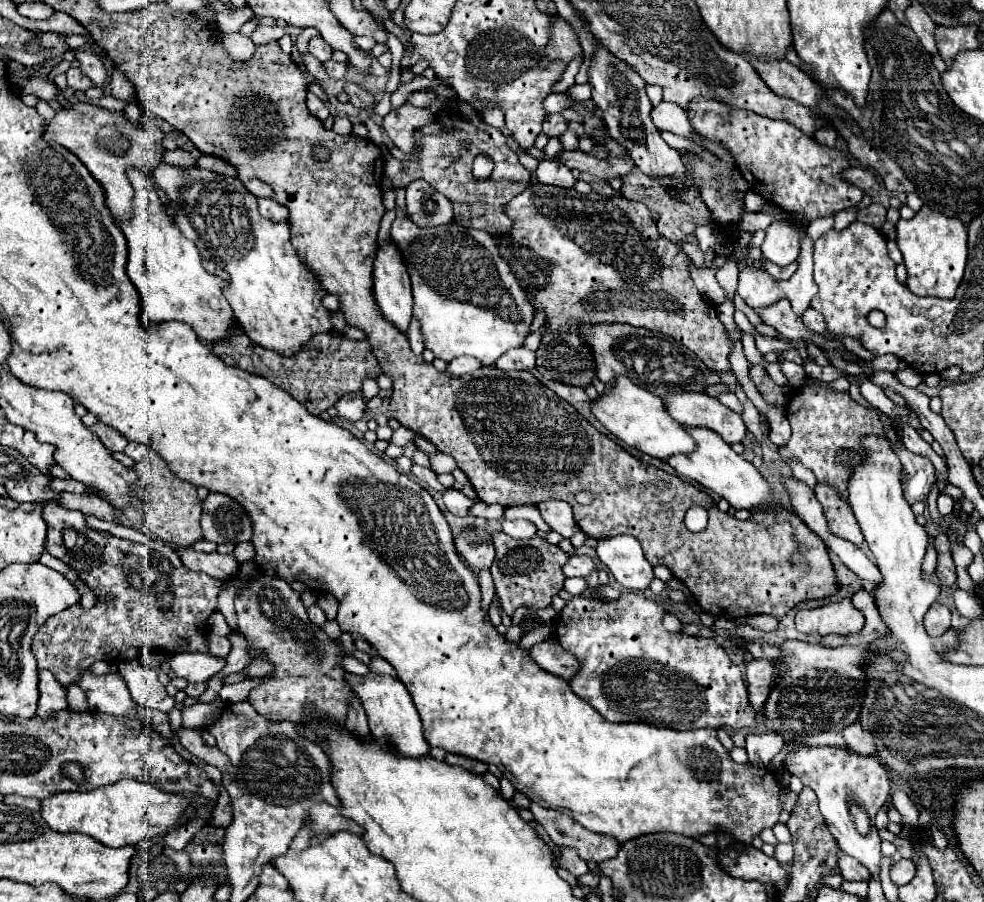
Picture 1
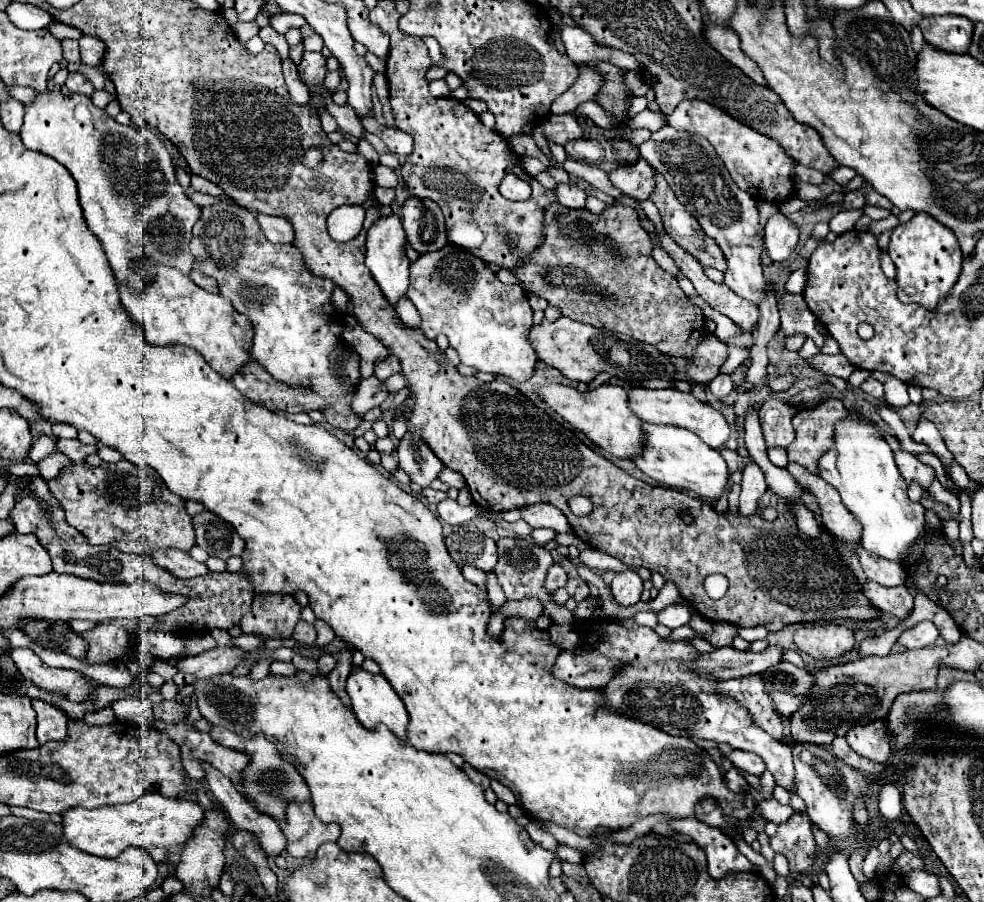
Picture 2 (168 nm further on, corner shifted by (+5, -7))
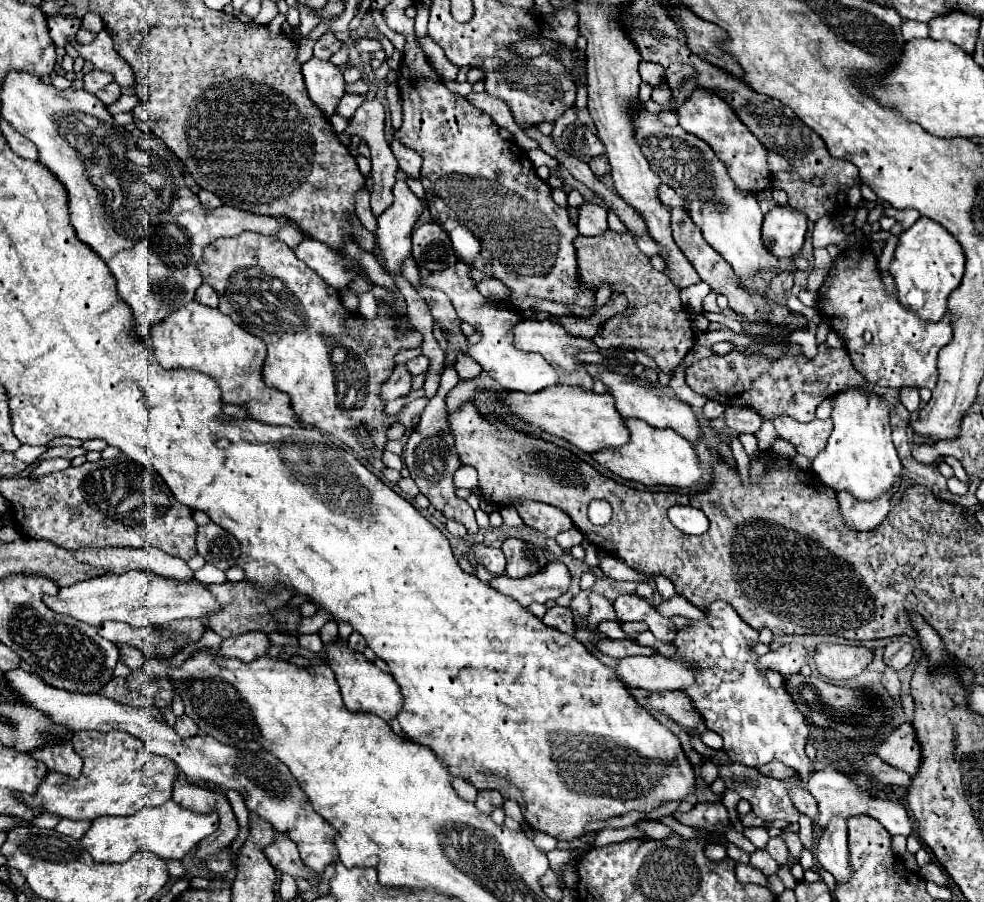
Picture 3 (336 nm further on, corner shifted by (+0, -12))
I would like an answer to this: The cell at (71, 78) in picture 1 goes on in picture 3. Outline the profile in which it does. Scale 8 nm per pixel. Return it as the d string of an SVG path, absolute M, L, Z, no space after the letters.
M97 69L89 71L89 73L83 77L85 89L87 89L89 93L97 93L99 89L103 89L105 85L109 85L109 83L113 83L113 81L115 81L115 79L113 79L111 73L107 73L107 71L97 71Z

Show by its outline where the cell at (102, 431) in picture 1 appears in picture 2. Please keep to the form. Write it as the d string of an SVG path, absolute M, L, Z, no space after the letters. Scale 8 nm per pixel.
M78 438L74 440L58 440L60 450L72 460L72 462L84 462L86 456L98 452L98 444L82 444Z

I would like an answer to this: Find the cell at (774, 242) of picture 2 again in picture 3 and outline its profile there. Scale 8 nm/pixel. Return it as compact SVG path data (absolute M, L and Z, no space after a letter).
M773 207L765 219L761 229L763 245L769 253L779 259L795 259L803 247L803 237L807 231L807 215L789 207Z

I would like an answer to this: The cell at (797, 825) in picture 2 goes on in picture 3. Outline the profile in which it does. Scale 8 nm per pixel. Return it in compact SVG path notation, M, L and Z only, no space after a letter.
M773 837L773 839L769 839L765 851L767 851L779 865L783 865L783 863L787 861L787 855L789 855L789 851L787 851L787 847L785 847L785 843L783 843L781 837Z

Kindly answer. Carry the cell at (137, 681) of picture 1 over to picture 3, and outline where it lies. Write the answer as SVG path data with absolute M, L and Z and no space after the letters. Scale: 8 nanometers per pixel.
M183 715L183 717L179 717L177 719L177 723L175 723L175 731L181 735L181 737L193 737L193 735L197 735L197 725L187 717L187 715Z

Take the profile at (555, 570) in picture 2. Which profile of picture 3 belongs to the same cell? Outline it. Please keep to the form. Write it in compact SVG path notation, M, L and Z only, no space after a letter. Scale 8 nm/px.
M551 561L545 565L543 571L535 575L527 575L521 579L499 575L499 577L493 577L489 585L499 593L513 597L523 607L527 607L535 601L545 603L549 599L557 599L569 589L569 583L571 583L571 575L567 565L561 561Z

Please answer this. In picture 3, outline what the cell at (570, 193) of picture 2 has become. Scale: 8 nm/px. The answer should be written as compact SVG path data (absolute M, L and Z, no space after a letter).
M585 203L579 209L577 229L581 235L601 235L607 231L607 209L595 203Z

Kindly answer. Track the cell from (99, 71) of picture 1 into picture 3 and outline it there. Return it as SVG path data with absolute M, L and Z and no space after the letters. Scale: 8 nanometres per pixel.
M53 15L49 17L49 31L51 31L51 39L57 43L57 47L65 47L69 43L69 39L75 39L75 33L81 27L81 19L75 17L67 17L67 15Z

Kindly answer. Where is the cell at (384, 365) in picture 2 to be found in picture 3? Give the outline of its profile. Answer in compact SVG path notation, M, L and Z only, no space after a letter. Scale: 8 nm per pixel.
M421 355L421 357L413 359L413 361L407 361L405 365L409 367L409 373L419 375L419 373L425 373L425 371L427 371L427 367L429 367L429 359L427 359L425 355Z

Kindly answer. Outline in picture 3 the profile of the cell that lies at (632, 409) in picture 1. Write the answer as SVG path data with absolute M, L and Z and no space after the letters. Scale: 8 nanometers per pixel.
M553 385L545 387L533 395L509 391L505 397L501 397L501 403L509 407L513 415L523 419L529 425L541 427L543 431L561 437L575 445L581 451L595 453L607 447L621 447L629 441L629 431L623 423L623 417L617 413L613 405L613 397L609 393L599 395L595 391L587 391L581 387L569 387L569 385Z

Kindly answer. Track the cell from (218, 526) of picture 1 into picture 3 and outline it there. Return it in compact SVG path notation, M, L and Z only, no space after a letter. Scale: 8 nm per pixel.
M209 523L197 531L197 553L209 565L227 571L237 563L239 541L219 525Z

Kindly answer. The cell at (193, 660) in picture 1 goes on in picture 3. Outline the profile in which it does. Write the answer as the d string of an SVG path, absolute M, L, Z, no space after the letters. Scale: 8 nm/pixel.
M251 631L251 633L245 633L245 635L223 639L219 653L249 663L255 657L265 655L269 647L271 647L271 641L269 641L267 633L263 633L263 631Z

